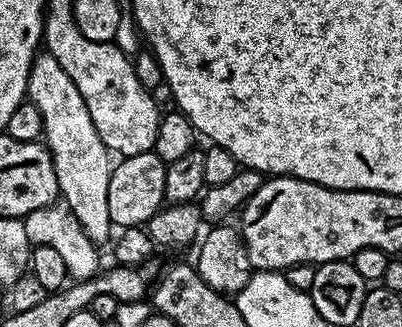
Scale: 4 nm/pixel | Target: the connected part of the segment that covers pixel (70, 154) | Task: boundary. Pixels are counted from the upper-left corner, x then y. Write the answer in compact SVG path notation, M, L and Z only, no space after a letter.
M42 50L35 55L30 67L26 94L29 103L40 110L42 136L54 163L61 199L70 207L72 214L76 214L90 241L99 246L105 245L105 240L111 239L112 231L108 214L112 153L104 146L104 142L100 142L100 134L96 134L96 126L92 126L92 114L88 114L88 106L84 106L80 90L76 90L76 82L64 74L60 62L56 62L50 52Z

